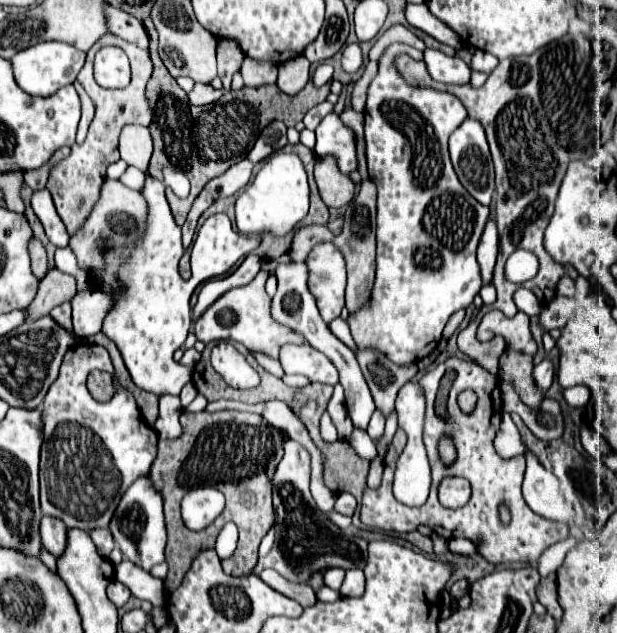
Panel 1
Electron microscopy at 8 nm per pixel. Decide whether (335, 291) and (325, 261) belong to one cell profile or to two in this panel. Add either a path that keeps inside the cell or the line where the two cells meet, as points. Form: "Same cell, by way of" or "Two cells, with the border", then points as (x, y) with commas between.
Same cell, by way of (335, 276)

